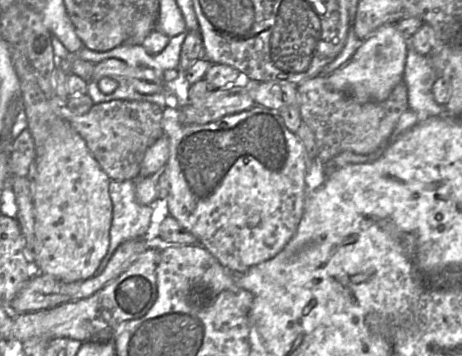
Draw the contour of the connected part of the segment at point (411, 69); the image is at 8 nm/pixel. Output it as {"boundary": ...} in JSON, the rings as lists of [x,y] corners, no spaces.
{"boundary":[[[408,47],[403,81],[407,86],[409,108],[420,118],[445,116],[444,106],[436,103],[432,86],[437,79],[430,57],[419,54],[413,47]]]}

